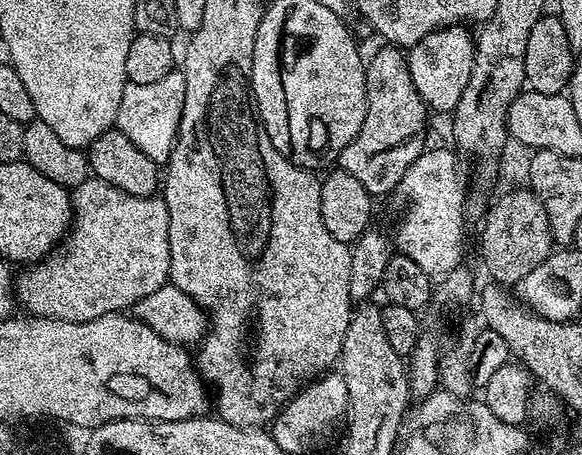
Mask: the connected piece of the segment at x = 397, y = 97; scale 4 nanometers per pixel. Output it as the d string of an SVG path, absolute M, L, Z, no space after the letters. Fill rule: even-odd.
M381 47L373 58L368 58L365 67L365 94L367 95L367 111L363 119L363 127L343 147L337 156L336 164L347 175L355 175L359 183L374 198L380 199L384 193L393 193L397 185L407 175L407 167L419 159L419 155L427 148L425 142L425 101L415 91L415 83L411 81L411 71L406 54L397 47Z

